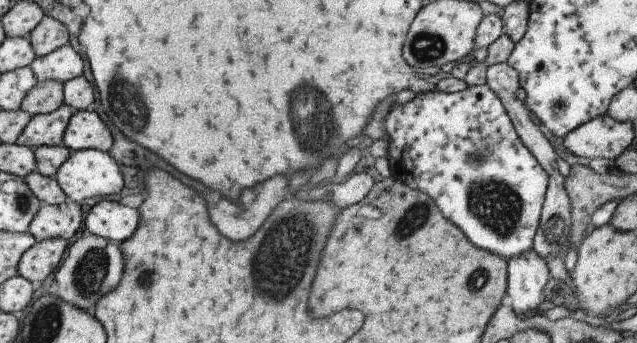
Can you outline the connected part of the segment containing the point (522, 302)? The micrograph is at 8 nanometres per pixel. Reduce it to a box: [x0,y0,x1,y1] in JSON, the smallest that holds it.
[505,250,550,319]

